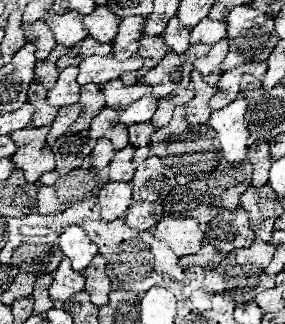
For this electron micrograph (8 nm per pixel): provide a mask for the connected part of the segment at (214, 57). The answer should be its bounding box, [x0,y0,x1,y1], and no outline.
[193,40,229,84]

